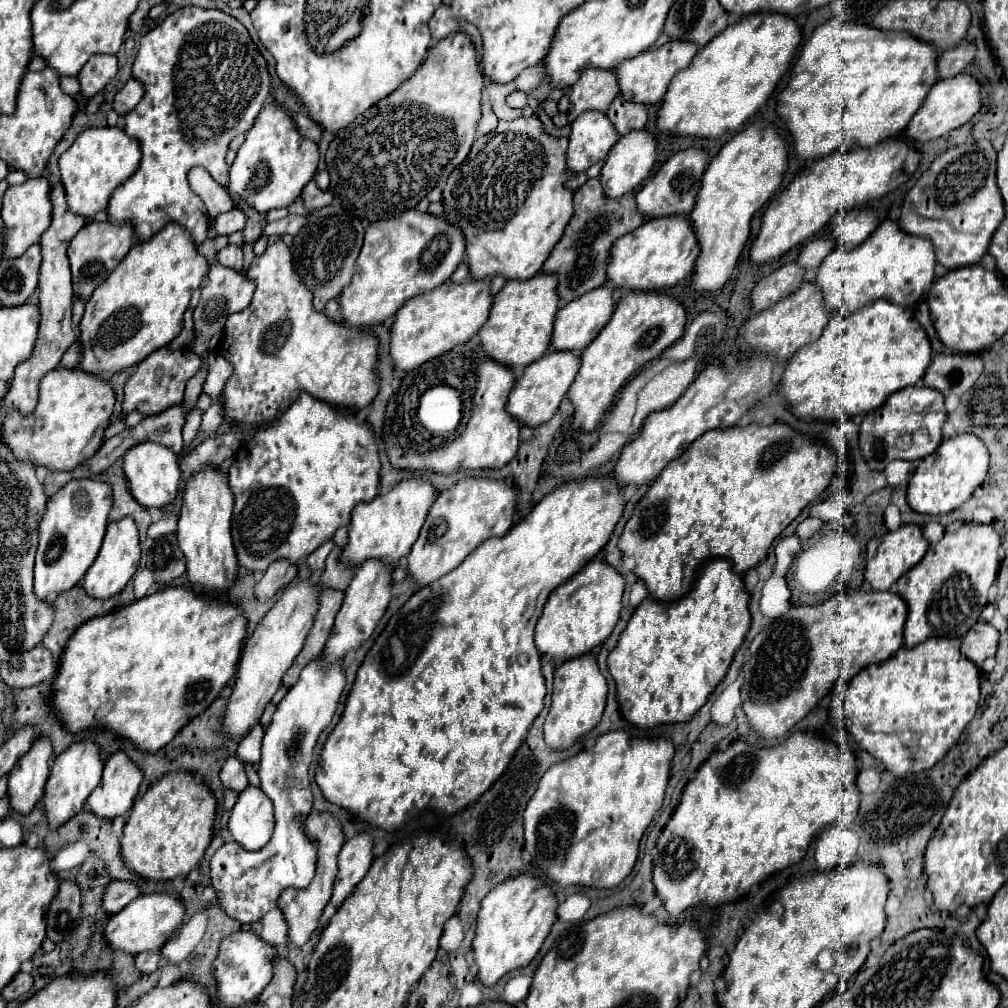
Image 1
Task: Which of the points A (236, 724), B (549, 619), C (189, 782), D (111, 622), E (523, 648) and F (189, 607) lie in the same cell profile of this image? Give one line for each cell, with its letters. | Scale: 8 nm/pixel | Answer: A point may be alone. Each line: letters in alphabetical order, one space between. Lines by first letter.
A
B
C
D F
E

